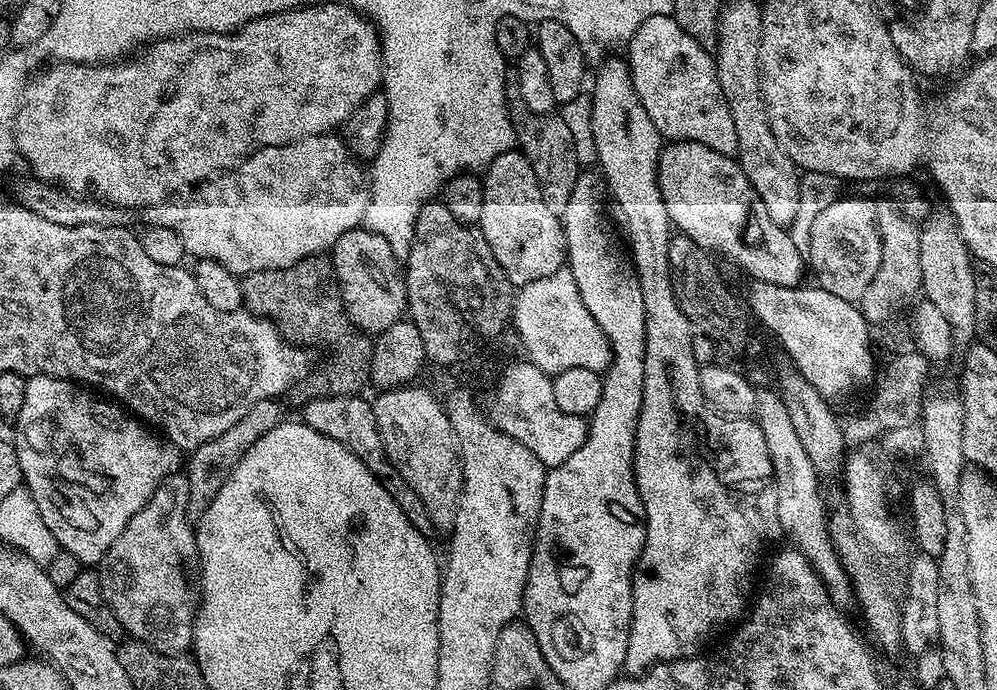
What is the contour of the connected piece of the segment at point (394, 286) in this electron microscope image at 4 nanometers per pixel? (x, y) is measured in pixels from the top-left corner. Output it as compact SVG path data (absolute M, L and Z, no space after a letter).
M363 226L346 230L346 234L332 244L330 259L346 314L359 331L379 334L402 319L408 306L404 272L401 261L382 234L374 234Z

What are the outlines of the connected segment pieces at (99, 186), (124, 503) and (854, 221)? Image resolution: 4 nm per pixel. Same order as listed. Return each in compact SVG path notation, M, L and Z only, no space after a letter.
M347 3L311 4L292 8L289 12L271 12L268 16L259 16L257 20L237 28L235 32L185 32L179 36L169 36L166 40L149 43L135 58L124 58L119 62L53 63L48 66L52 68L46 69L33 84L31 81L23 89L14 121L17 153L32 167L31 175L37 180L46 180L49 184L55 184L78 196L115 204L117 208L143 210L150 204L161 203L173 194L183 193L193 186L203 184L205 180L213 179L221 172L227 172L229 168L235 168L240 161L247 160L251 152L260 148L289 144L307 136L323 136L339 129L348 115L381 87L380 37L375 27L356 9L348 7Z
M57 376L27 377L26 399L22 401L22 410L14 417L14 443L20 475L34 502L38 502L42 522L50 526L50 534L54 534L63 551L74 554L81 565L96 566L104 559L118 534L126 530L126 522L150 502L160 483L177 471L178 449L163 435L125 411L119 403L108 398L99 400L87 391L91 392L79 383L60 380Z
M852 196L849 200L839 198L832 205L827 206L822 214L814 221L811 231L810 250L806 255L807 263L810 265L810 272L816 275L815 283L821 288L830 290L830 294L838 294L838 298L858 302L866 294L874 274L878 271L882 259L882 246L878 228L878 210L875 199L863 200L860 196Z

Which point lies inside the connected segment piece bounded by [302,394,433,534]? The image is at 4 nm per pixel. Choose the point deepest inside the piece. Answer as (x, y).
(348, 419)

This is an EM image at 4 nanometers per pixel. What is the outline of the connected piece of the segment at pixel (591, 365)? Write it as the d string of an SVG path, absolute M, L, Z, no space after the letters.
M567 267L559 268L546 278L538 278L538 282L523 285L515 293L511 323L516 324L516 332L524 343L527 359L542 371L555 374L571 368L585 368L603 373L612 360L612 347L608 335L594 322L594 314L586 310L586 302L582 302L582 294L578 294L578 286L574 282L574 274Z

